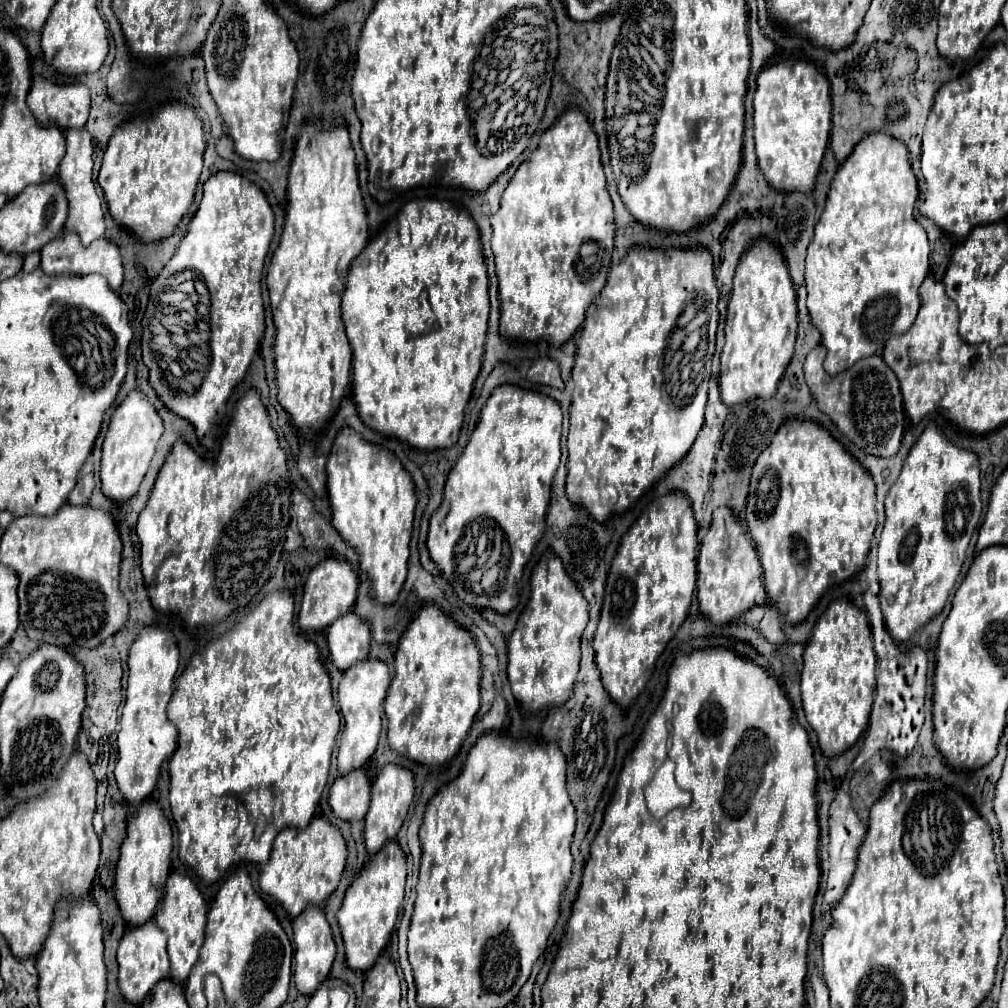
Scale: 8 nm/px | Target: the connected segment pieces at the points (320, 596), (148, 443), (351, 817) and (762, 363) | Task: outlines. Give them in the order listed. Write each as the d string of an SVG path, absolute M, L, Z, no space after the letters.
M325 559L321 561L307 577L303 587L303 599L299 609L299 629L301 631L323 631L329 627L335 619L349 613L353 609L353 599L357 597L357 573L351 571L349 563L341 563L341 559Z
M131 391L121 407L115 409L107 437L103 441L103 461L101 461L101 491L107 499L115 503L129 501L137 495L139 485L149 469L149 463L155 455L159 437L163 433L163 421L147 401L141 391Z
M355 769L345 777L337 777L329 789L329 807L343 821L361 821L369 807L369 777L363 769Z
M757 239L737 265L725 321L725 347L721 353L719 389L725 405L771 397L793 357L797 339L795 289L785 259L773 243Z

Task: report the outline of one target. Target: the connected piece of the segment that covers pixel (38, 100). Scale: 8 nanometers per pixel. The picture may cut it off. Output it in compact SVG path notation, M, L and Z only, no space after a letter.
M35 79L27 95L27 107L41 125L55 125L61 131L81 129L89 117L89 89L81 83L53 85Z

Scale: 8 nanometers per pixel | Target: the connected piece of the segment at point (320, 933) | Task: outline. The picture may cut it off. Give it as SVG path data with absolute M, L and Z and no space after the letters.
M309 907L305 915L299 915L297 919L293 919L293 939L295 939L295 955L293 955L295 987L301 995L311 995L327 979L335 959L333 933L321 907Z

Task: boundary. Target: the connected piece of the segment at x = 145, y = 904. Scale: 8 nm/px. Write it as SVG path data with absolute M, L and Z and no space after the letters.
M149 801L145 803L145 807L141 807L141 811L137 811L137 815L131 815L127 821L127 837L121 845L113 883L117 905L129 927L141 927L155 915L169 871L171 871L171 827L159 805L155 801Z

